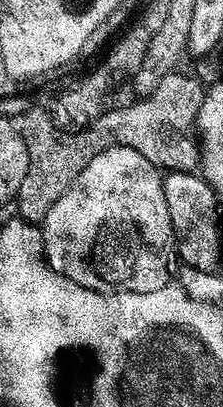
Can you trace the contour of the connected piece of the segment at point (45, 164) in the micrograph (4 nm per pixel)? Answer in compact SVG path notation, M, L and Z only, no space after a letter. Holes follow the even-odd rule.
M176 71L167 75L151 96L134 99L127 107L107 111L102 117L95 118L85 129L74 133L61 129L44 108L41 110L39 107L32 107L21 116L19 128L27 143L27 155L39 157L41 161L29 161L27 175L23 178L23 187L19 187L17 192L16 212L20 214L23 211L43 211L45 217L47 211L51 211L51 207L55 207L55 203L51 203L51 201L56 201L55 195L51 195L51 191L67 191L67 187L71 187L71 183L75 179L79 179L79 171L83 171L83 167L87 167L87 163L91 163L91 159L95 159L95 155L99 155L99 151L107 151L107 147L112 145L131 147L131 151L139 151L139 155L143 155L143 159L150 160L153 166L164 172L194 172L200 166L199 141L195 136L195 124L199 107L205 98L206 86L200 85L195 78L188 77L183 72ZM35 163L43 171L39 177L33 177L35 169L31 167L35 167Z

